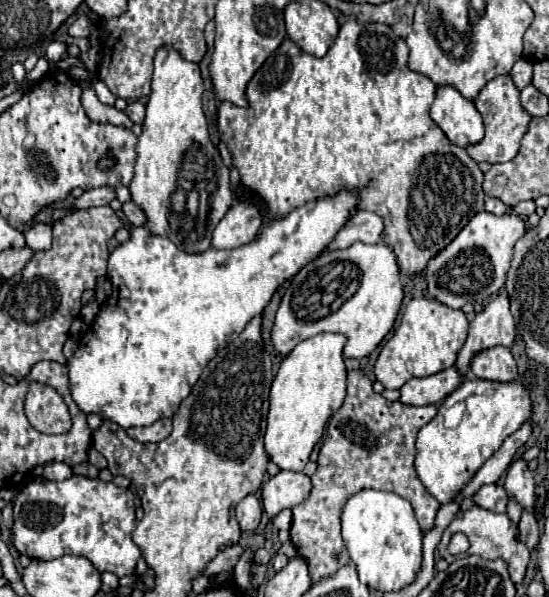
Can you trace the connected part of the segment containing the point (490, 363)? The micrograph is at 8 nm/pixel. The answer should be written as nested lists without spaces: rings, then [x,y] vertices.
[[[493,347],[477,353],[471,361],[471,373],[477,379],[499,381],[499,383],[511,383],[519,377],[517,363],[507,347]]]

